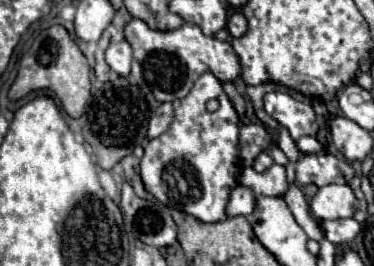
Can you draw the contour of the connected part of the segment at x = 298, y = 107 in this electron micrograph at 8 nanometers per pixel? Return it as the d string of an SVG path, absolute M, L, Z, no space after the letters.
M285 92L265 94L265 110L291 132L293 140L303 136L317 136L319 128L327 122L327 116L319 116L311 104L299 102Z

